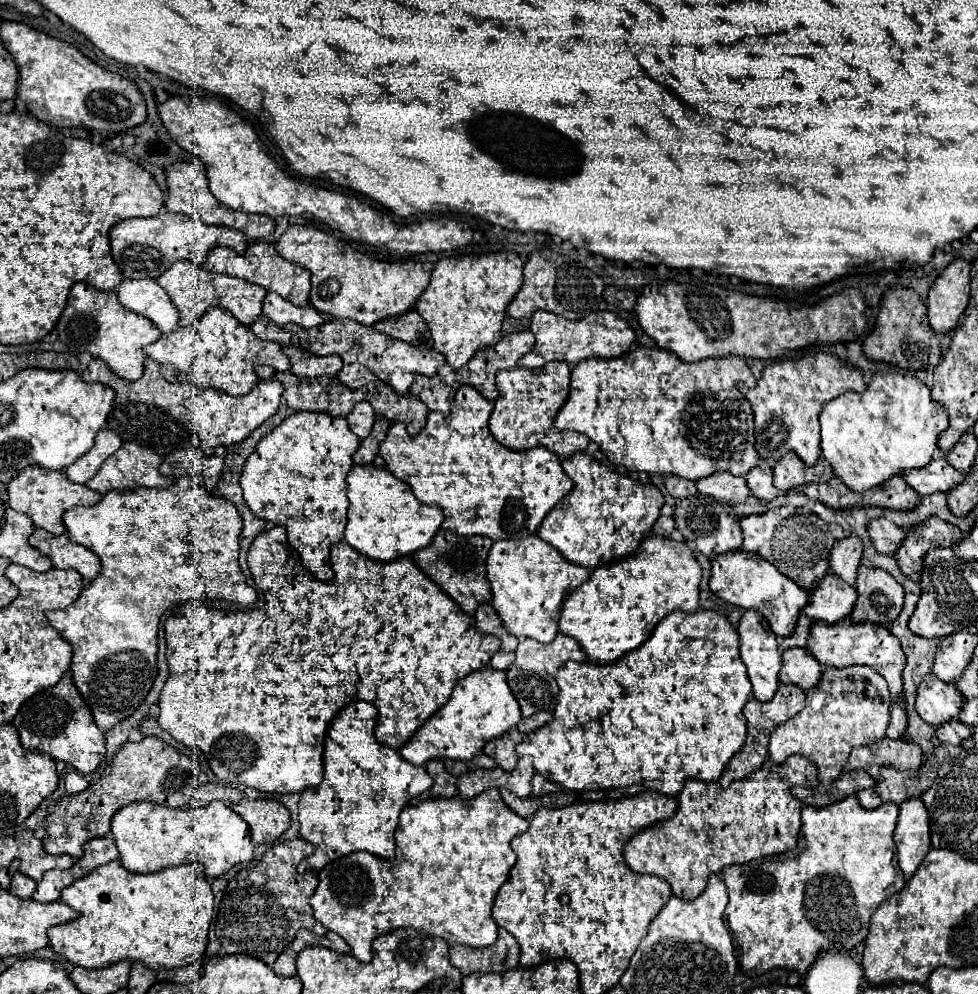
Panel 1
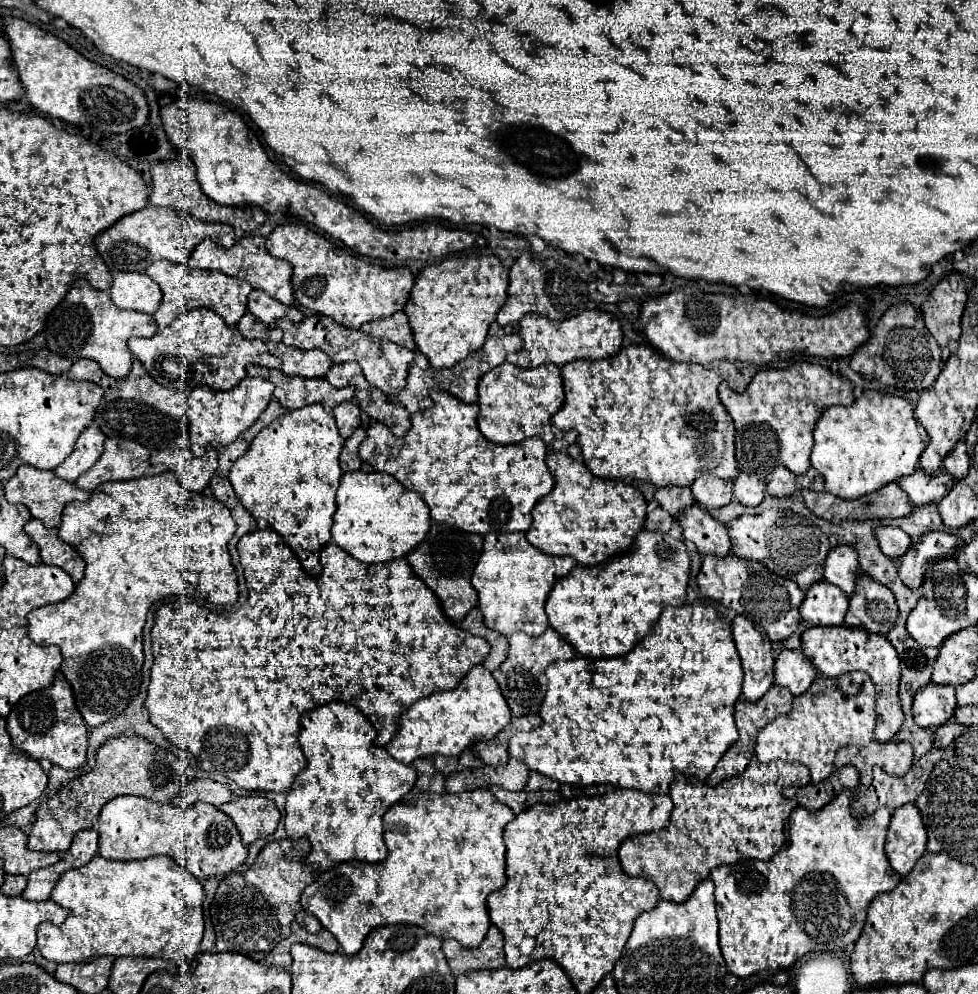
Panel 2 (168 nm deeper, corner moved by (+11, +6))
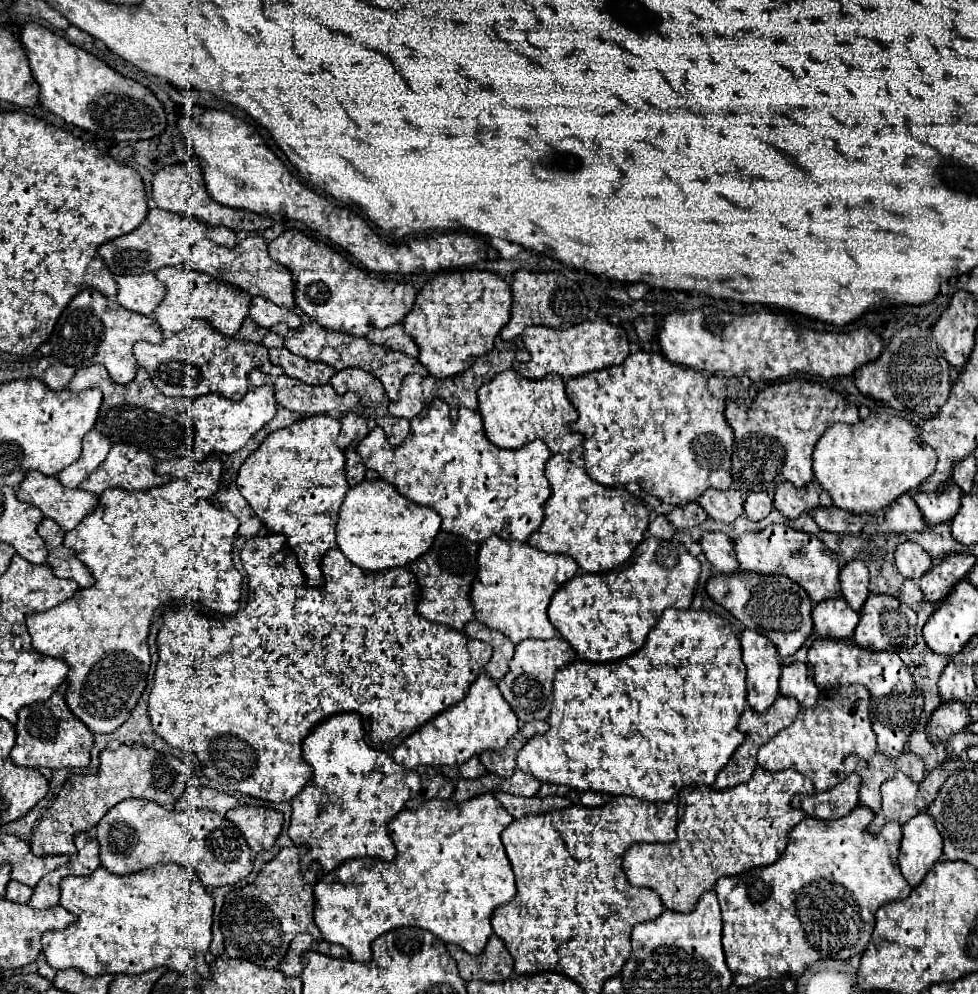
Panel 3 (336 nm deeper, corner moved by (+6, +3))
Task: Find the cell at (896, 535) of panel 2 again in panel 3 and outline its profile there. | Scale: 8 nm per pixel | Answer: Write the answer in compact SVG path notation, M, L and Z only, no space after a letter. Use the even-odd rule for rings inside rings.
M904 542L896 548L896 566L904 578L922 578L932 568L930 554L914 542Z

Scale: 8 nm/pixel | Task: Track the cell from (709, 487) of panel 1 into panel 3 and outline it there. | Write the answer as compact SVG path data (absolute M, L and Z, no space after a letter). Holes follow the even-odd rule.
M706 490L698 504L704 508L708 518L730 524L734 518L738 518L744 510L744 498L740 490Z

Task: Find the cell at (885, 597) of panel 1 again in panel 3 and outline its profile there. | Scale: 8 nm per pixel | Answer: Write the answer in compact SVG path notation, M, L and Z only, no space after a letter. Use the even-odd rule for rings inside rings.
M870 594L860 612L854 642L872 652L900 652L902 648L912 648L916 646L916 612L892 596Z

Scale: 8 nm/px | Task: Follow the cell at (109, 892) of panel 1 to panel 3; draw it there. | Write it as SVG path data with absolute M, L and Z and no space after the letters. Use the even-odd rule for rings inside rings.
M160 864L136 874L116 876L100 866L90 876L70 876L60 882L60 904L78 920L60 932L46 932L42 936L44 956L54 970L78 968L86 976L102 974L142 974L158 966L170 970L196 970L207 978L210 968L204 954L212 940L212 908L214 900L198 880L198 876L178 864Z

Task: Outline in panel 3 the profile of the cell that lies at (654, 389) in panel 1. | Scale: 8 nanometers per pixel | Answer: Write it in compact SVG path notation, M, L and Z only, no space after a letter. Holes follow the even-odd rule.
M643 350L631 353L622 366L570 378L566 382L566 396L578 410L576 424L578 432L584 434L584 468L588 476L604 486L624 486L628 482L636 482L644 492L670 506L694 502L708 488L730 488L730 456L734 434L726 426L722 410L726 408L726 400L732 396L732 392L738 392L738 388L742 388L738 378L712 376L710 392L708 374L672 364L660 353Z

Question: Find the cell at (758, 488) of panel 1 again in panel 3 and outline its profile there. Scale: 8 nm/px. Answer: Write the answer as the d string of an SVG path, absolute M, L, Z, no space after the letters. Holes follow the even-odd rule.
M752 492L752 494L746 496L744 514L752 522L758 522L758 520L766 518L770 514L770 510L772 510L772 498L766 492Z

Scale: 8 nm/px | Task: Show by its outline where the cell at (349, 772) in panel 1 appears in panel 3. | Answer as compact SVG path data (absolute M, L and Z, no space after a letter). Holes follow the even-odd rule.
M354 712L334 714L314 726L314 730L302 744L302 756L314 768L314 776L292 800L292 822L288 828L292 842L296 842L296 846L306 846L310 862L318 862L322 866L322 872L330 872L344 860L358 856L394 860L396 846L388 836L388 822L404 808L404 804L412 796L412 790L416 790L418 794L420 776L416 772L402 770L402 766L398 766L386 752L368 748L368 744L364 742L362 718Z

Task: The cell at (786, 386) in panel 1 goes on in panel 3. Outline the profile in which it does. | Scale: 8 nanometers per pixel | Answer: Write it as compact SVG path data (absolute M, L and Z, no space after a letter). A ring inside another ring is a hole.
M790 380L766 386L758 392L756 400L750 406L738 406L736 402L728 400L724 410L726 422L734 430L734 454L732 454L732 480L734 488L742 492L768 492L770 496L782 482L792 482L796 488L802 488L814 480L812 474L812 452L820 436L836 422L856 424L858 422L858 408L854 404L846 404L846 400L830 390L828 386L812 384L806 380Z

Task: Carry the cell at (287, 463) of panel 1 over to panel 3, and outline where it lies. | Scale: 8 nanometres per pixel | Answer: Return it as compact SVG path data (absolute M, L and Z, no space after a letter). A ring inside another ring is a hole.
M328 414L310 416L286 428L280 428L272 432L270 436L266 436L266 440L258 446L258 450L246 458L236 478L236 484L242 496L248 500L250 508L264 522L264 526L276 534L286 536L288 546L296 554L298 566L304 572L306 586L312 586L312 588L322 586L320 560L330 548L336 548L334 528L338 520L338 510L350 488L344 476L344 452L336 446L338 432L340 432L340 422Z

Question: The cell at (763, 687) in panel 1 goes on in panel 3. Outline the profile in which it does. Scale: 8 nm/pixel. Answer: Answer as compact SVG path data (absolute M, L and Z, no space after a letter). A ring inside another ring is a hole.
M746 630L740 642L742 660L748 670L748 704L756 712L766 712L778 698L778 678L782 670L778 650L766 636L754 630Z

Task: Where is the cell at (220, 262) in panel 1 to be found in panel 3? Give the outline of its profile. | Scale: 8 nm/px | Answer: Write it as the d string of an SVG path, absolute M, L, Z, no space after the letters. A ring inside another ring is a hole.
M250 236L240 240L234 248L222 248L212 240L200 240L184 264L188 270L198 270L214 276L220 282L228 282L232 286L242 288L250 296L264 296L282 308L294 308L294 286L290 270L280 266L268 256L268 244L260 236Z

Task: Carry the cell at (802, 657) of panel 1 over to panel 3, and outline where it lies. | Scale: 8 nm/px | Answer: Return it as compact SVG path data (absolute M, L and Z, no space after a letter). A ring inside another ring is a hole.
M794 662L782 668L780 676L780 694L796 698L802 708L814 708L818 700L818 686L814 684L814 678L806 664Z

